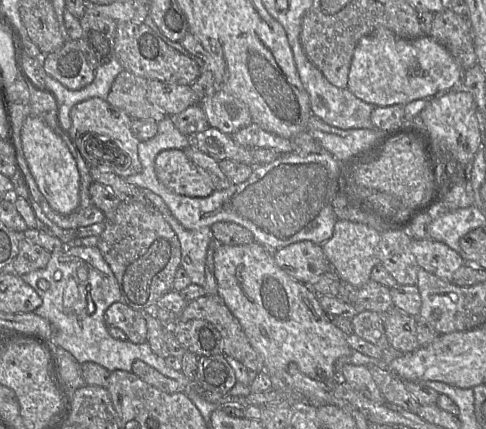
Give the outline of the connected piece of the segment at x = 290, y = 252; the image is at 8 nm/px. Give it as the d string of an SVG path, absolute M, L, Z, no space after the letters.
M300 241L273 252L275 263L292 279L307 283L330 267L321 245Z

